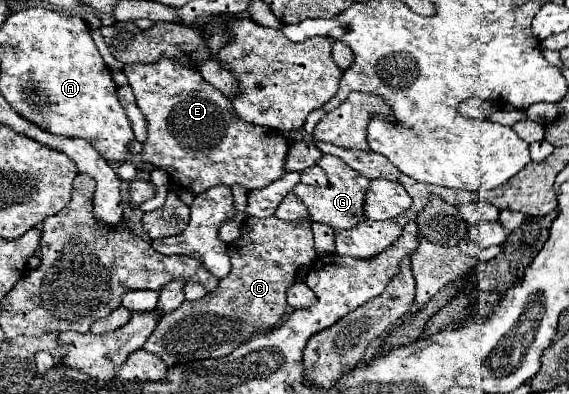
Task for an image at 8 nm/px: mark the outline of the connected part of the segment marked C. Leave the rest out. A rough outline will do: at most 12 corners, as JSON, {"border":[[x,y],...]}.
{"border":[[249,216],[231,272],[143,344],[167,366],[221,358],[287,312],[311,222]]}

